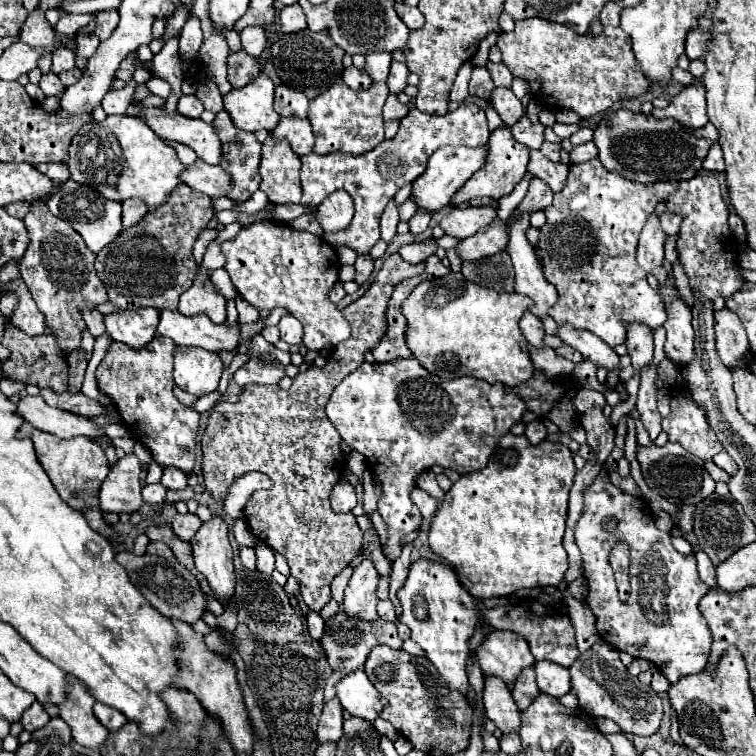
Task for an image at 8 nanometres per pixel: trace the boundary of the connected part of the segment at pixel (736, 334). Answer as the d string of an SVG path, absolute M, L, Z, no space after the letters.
M727 308L715 312L715 334L717 356L725 366L733 368L739 360L747 358L747 334L737 314Z

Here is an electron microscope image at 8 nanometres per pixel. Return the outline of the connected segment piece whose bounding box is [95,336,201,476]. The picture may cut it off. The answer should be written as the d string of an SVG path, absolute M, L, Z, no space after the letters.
M155 336L141 350L113 340L95 376L99 390L111 398L131 438L145 446L161 468L179 468L189 476L195 468L195 442L201 414L191 406L183 406L173 396L173 350L173 340L163 336Z

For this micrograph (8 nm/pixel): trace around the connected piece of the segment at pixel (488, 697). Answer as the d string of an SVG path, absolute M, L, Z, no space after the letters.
M485 676L485 690L483 690L483 704L487 718L495 722L495 726L503 734L519 732L521 728L521 712L515 706L509 688L499 678Z

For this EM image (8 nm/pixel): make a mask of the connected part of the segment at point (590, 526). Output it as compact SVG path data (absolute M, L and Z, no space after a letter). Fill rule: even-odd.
M601 470L591 488L585 490L585 508L575 528L575 542L583 556L583 576L589 588L587 604L597 618L599 636L617 650L629 652L633 658L649 660L671 684L675 684L679 678L697 674L707 666L713 640L709 624L699 612L699 600L709 588L699 580L695 554L677 552L669 534L661 532L651 514L647 514L641 506L647 504L621 492L609 482L607 472ZM607 516L615 516L619 520L615 534L601 530ZM621 540L629 546L631 554L631 596L625 604L617 598L617 584L609 564L609 554Z

